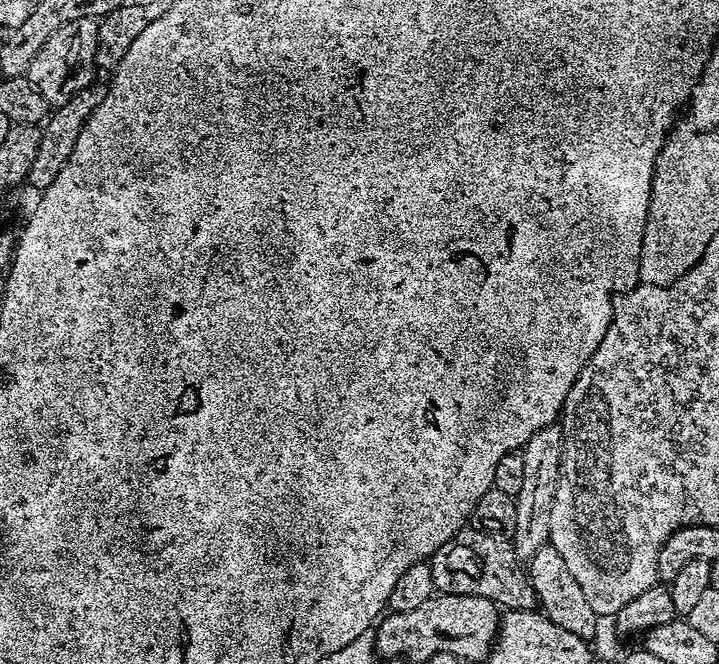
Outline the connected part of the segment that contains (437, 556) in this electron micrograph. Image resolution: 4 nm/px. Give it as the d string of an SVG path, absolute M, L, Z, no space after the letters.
M465 526L458 534L454 534L454 538L450 538L450 542L438 546L438 550L430 557L430 563L437 593L445 596L458 594L459 596L490 598L501 609L513 612L531 612L537 607L537 598L534 586L529 580L529 573L518 558L516 547L510 540L494 538L475 526Z

